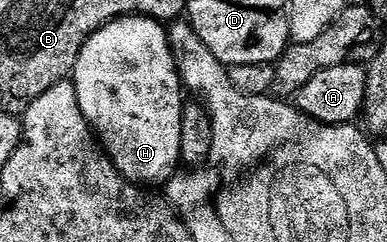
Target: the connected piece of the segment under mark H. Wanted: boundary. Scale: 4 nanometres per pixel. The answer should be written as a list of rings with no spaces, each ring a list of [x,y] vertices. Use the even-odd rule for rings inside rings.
[[[144,16],[113,19],[113,21],[108,22],[102,30],[96,30],[95,33],[89,37],[87,44],[81,49],[81,55],[77,61],[77,67],[73,69],[71,81],[77,88],[77,99],[79,100],[79,108],[83,112],[83,116],[89,121],[89,126],[93,129],[101,149],[108,154],[109,159],[115,164],[118,172],[122,174],[128,182],[132,182],[134,186],[140,186],[142,188],[153,188],[156,182],[161,182],[160,184],[168,183],[181,162],[181,116],[185,113],[187,102],[186,99],[181,99],[181,94],[183,95],[181,77],[179,76],[177,65],[173,59],[173,52],[169,47],[169,35],[166,27],[158,22],[156,18],[147,18]]]

